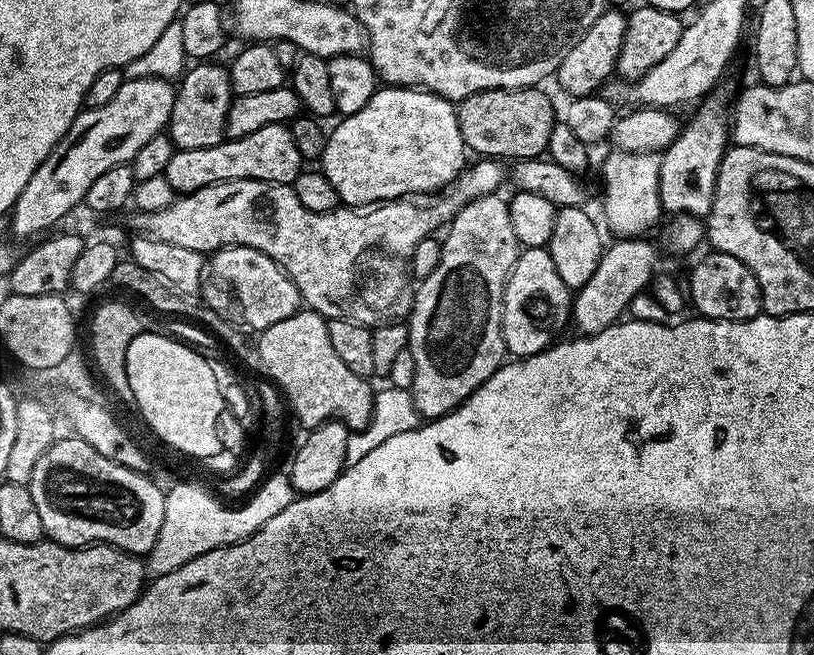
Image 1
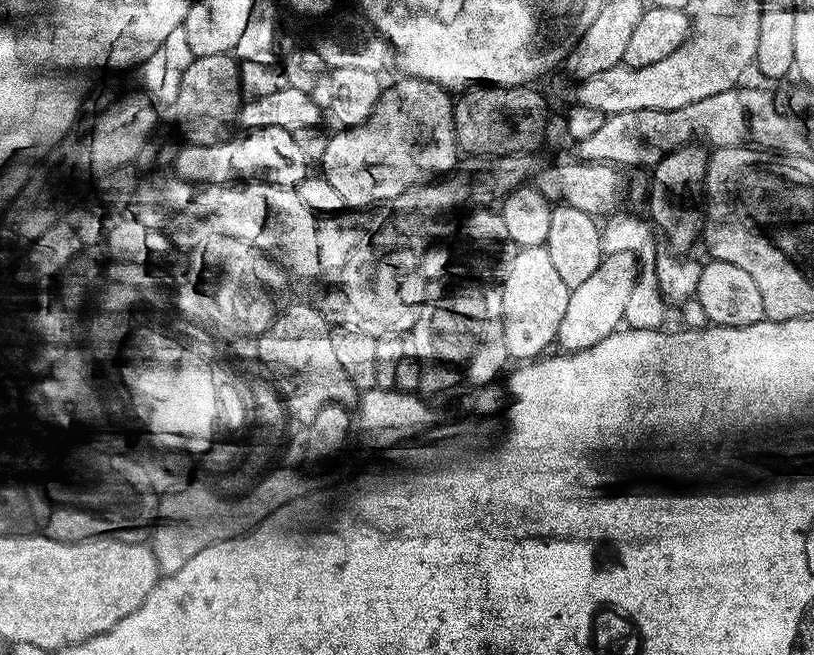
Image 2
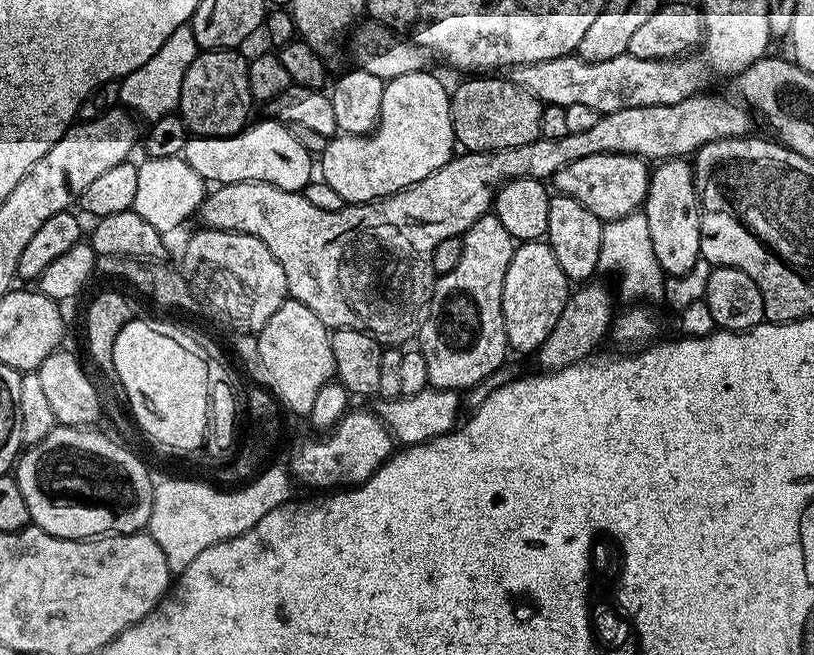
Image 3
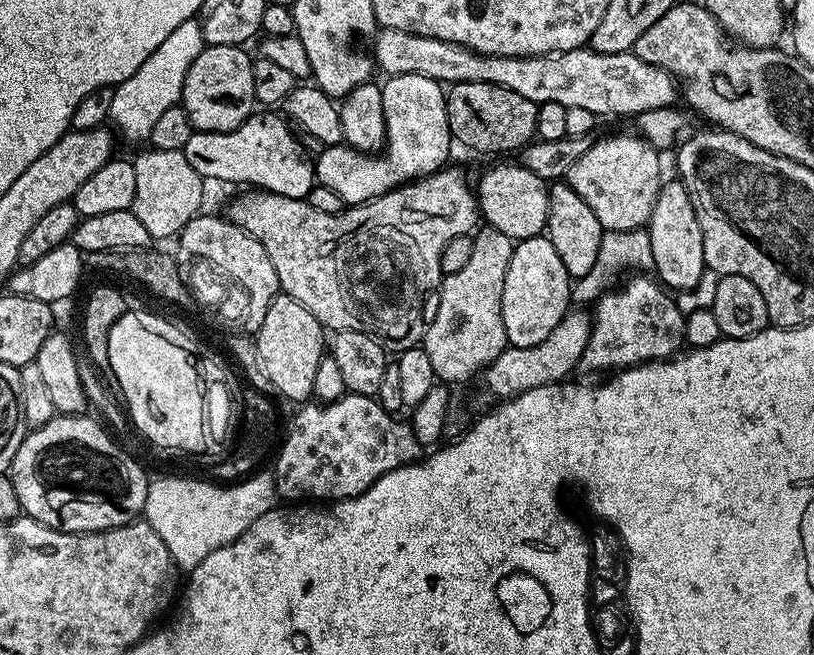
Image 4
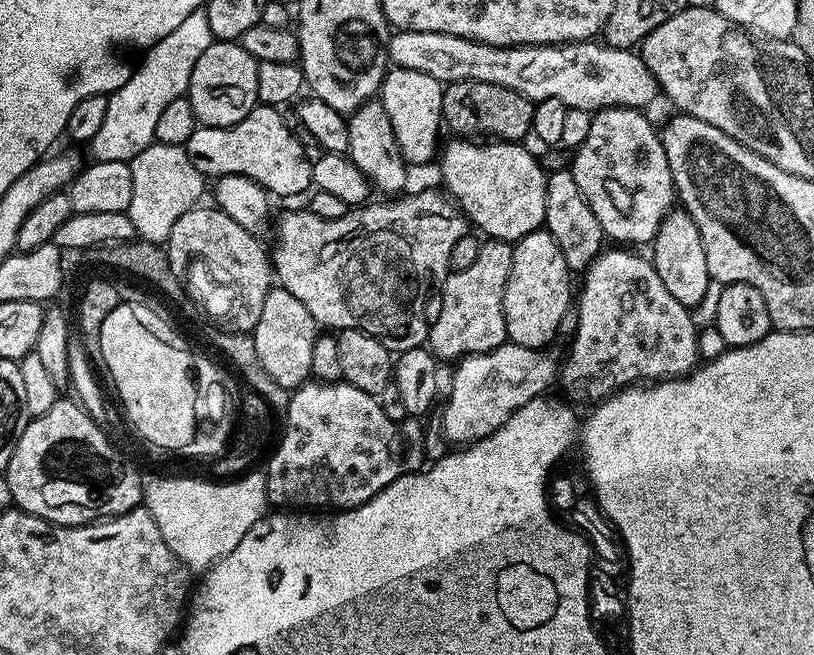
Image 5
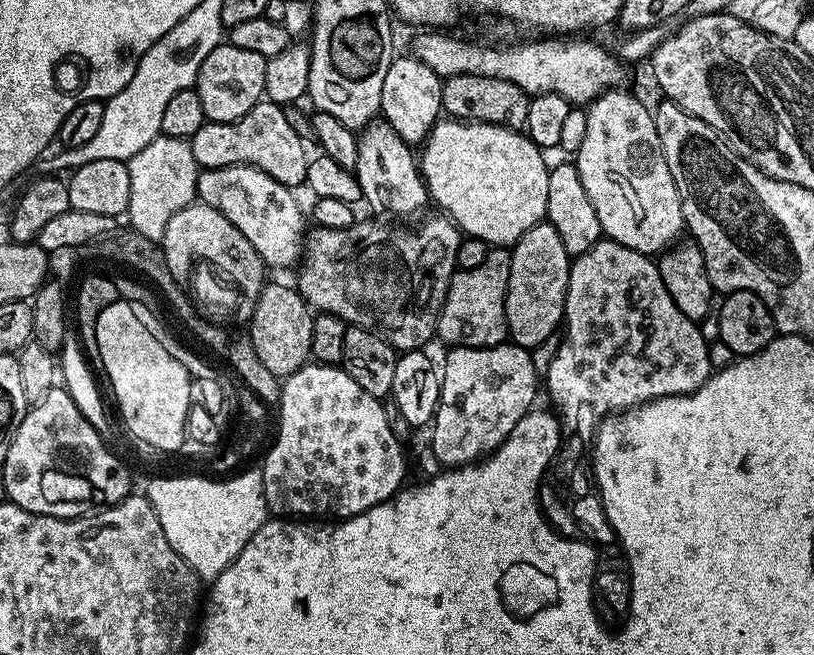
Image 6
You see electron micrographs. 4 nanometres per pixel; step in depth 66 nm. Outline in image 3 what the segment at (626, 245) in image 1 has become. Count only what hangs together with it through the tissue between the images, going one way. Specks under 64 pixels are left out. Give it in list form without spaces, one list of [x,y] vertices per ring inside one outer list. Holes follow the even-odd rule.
[[[597,282],[585,283],[583,286],[577,287],[580,288],[577,290],[577,292],[575,289],[575,291],[573,291],[571,295],[569,295],[568,301],[566,302],[566,306],[562,310],[562,314],[558,314],[558,322],[554,322],[554,330],[550,330],[550,334],[546,334],[546,342],[542,342],[542,346],[536,349],[534,353],[534,359],[536,359],[537,362],[541,364],[539,366],[541,369],[547,370],[549,372],[557,372],[558,369],[560,368],[565,368],[566,366],[574,366],[575,364],[587,361],[589,357],[591,357],[593,353],[595,353],[592,351],[594,351],[595,348],[598,347],[599,344],[603,342],[603,340],[606,340],[606,337],[609,335],[610,329],[612,327],[612,321],[614,319],[614,311],[612,312],[612,298],[614,302],[614,296],[613,293],[611,296],[611,294],[608,293],[607,290],[604,289],[602,285],[596,283]]]

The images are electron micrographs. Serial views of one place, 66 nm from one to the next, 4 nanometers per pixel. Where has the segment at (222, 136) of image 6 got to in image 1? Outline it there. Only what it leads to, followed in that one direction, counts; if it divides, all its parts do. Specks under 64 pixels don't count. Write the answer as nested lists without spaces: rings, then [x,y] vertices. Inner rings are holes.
[[[285,125],[262,126],[262,130],[254,130],[241,140],[225,139],[222,144],[215,144],[209,148],[186,150],[181,148],[170,158],[170,166],[166,166],[164,176],[170,182],[173,193],[187,194],[198,190],[202,186],[220,184],[224,180],[268,180],[271,184],[291,184],[302,171],[302,161],[298,154],[298,146],[294,146],[291,131]]]

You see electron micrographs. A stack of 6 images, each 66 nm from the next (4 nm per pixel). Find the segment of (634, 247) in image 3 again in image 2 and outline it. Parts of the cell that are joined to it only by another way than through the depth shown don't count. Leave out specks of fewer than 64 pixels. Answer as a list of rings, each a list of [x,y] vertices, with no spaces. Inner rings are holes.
[[[620,210],[611,213],[601,225],[605,255],[614,252],[633,252],[637,260],[637,276],[633,291],[629,295],[629,301],[626,302],[624,321],[629,327],[636,329],[680,333],[686,327],[682,312],[677,305],[671,304],[663,295],[656,276],[656,244],[658,241],[656,232],[653,225],[645,217],[642,218]]]

